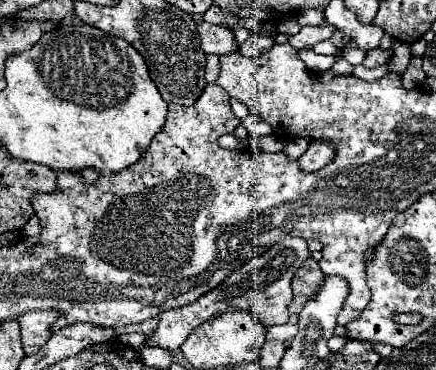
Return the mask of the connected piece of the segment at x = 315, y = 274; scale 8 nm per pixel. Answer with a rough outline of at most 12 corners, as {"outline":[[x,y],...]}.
{"outline":[[309,258],[293,278],[289,314],[303,304],[321,288],[325,274]]}

